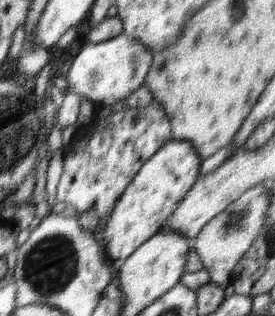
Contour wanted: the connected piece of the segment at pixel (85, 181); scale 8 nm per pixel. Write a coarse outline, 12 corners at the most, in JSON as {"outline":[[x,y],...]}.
{"outline":[[162,105],[119,107],[65,148],[56,202],[112,214],[171,138]]}

